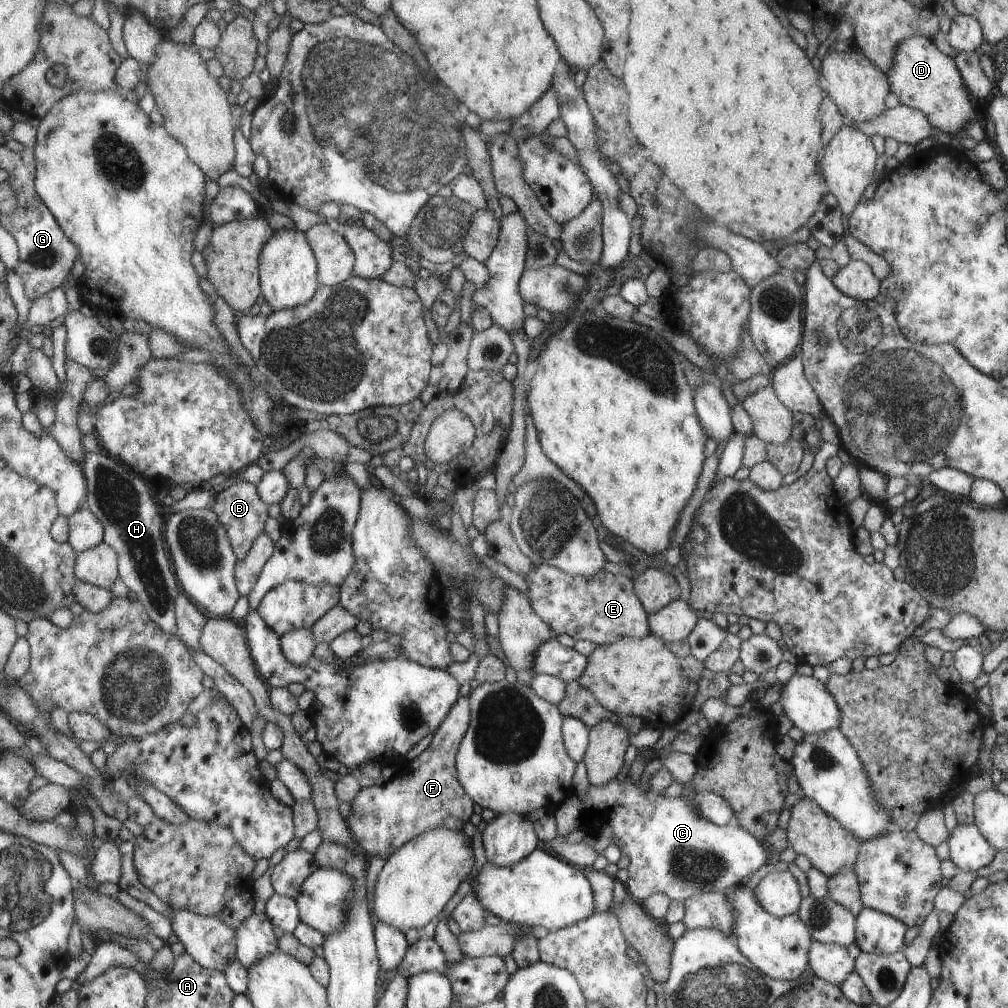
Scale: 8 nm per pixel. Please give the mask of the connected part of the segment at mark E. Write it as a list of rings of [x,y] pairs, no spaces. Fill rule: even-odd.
[[[534,563],[534,570],[531,569],[525,582],[528,586],[527,596],[530,598],[535,612],[551,625],[551,630],[554,630],[556,635],[565,633],[574,641],[589,640],[595,645],[608,645],[621,637],[638,639],[651,633],[648,627],[648,614],[643,610],[634,593],[632,579],[621,573],[611,574],[601,569],[584,577],[572,577],[561,569],[552,567],[549,563]]]

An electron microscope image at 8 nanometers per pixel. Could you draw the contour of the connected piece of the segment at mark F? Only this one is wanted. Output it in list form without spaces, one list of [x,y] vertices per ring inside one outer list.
[[[473,690],[469,695],[459,697],[458,703],[451,709],[450,714],[433,735],[430,745],[418,757],[409,762],[407,772],[395,773],[381,786],[363,787],[357,798],[351,803],[351,812],[346,822],[354,834],[355,842],[365,850],[368,856],[381,856],[389,860],[390,856],[406,842],[430,828],[449,827],[462,831],[461,828],[465,822],[475,822],[479,807],[459,780],[456,765],[463,737],[470,727],[472,692]]]

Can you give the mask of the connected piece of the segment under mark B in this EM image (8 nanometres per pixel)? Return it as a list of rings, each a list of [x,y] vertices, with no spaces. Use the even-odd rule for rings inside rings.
[[[242,481],[222,487],[221,491],[216,496],[214,503],[210,509],[217,514],[219,522],[226,527],[227,536],[229,537],[231,546],[239,559],[247,556],[250,548],[253,546],[255,539],[265,530],[265,520],[269,516],[268,504],[265,504],[258,493],[258,485]]]

